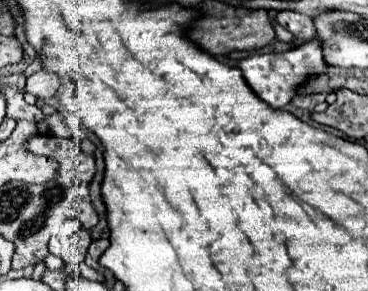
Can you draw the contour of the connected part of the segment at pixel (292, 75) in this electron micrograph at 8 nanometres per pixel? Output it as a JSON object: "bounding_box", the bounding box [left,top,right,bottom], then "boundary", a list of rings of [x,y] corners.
{"bounding_box":[236,39,326,109],"boundary":[[[312,39],[296,49],[284,51],[284,53],[268,53],[268,55],[252,55],[236,63],[236,67],[242,71],[242,77],[250,85],[250,89],[272,109],[282,109],[290,103],[290,99],[296,95],[298,87],[304,83],[304,79],[312,73],[326,71],[326,65],[322,65],[322,41]]]}

